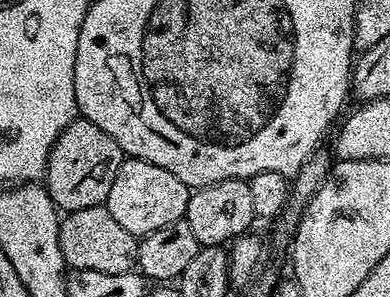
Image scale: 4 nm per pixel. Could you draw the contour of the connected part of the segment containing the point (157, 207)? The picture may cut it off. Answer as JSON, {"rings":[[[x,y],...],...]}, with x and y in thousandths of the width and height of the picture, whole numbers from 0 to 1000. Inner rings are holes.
{"rings":[[[336,529],[315,539],[308,576],[297,576],[297,603],[287,613],[287,643],[277,643],[269,697],[287,737],[318,764],[318,778],[362,805],[410,764],[431,764],[431,751],[469,741],[490,646],[487,626],[462,616],[441,576],[421,576],[421,562],[400,562],[400,549]]]}

